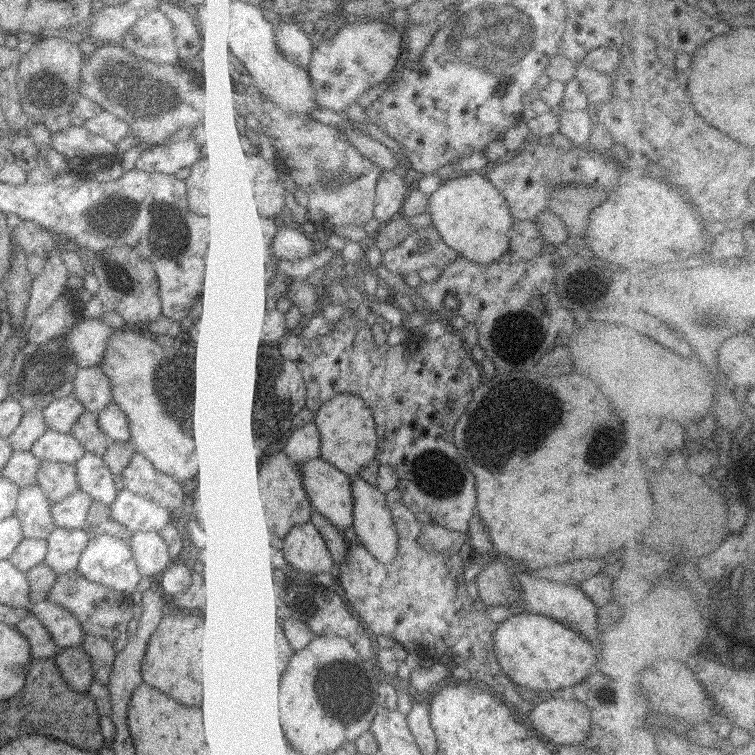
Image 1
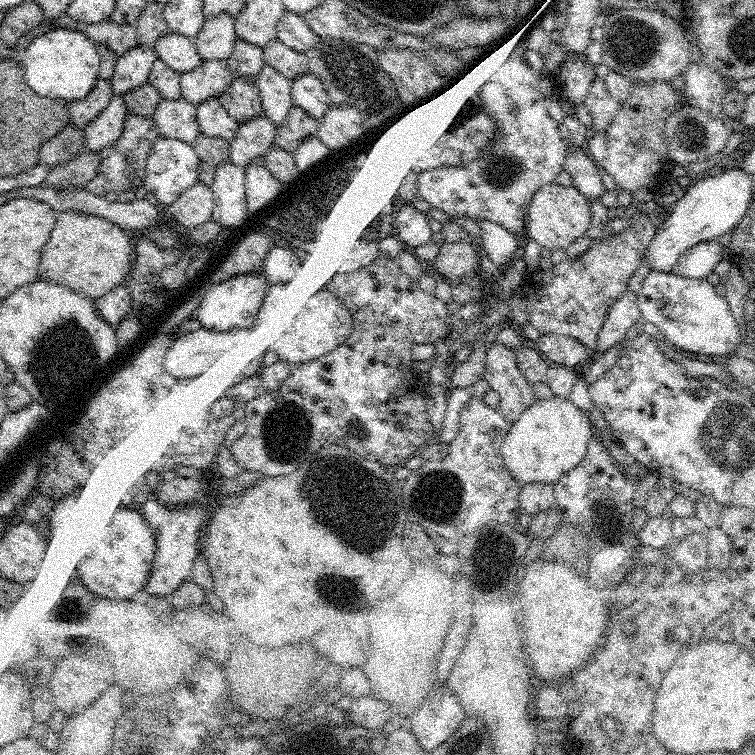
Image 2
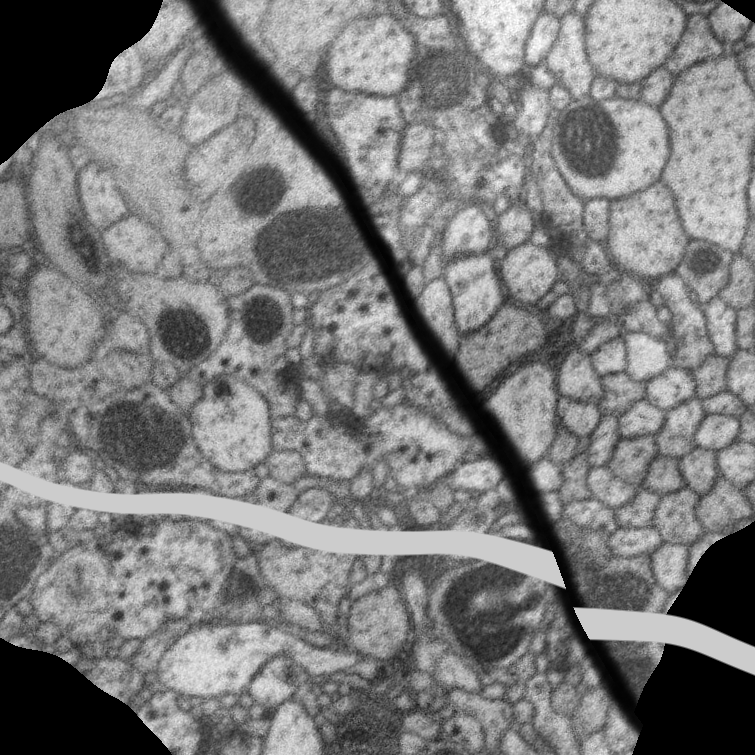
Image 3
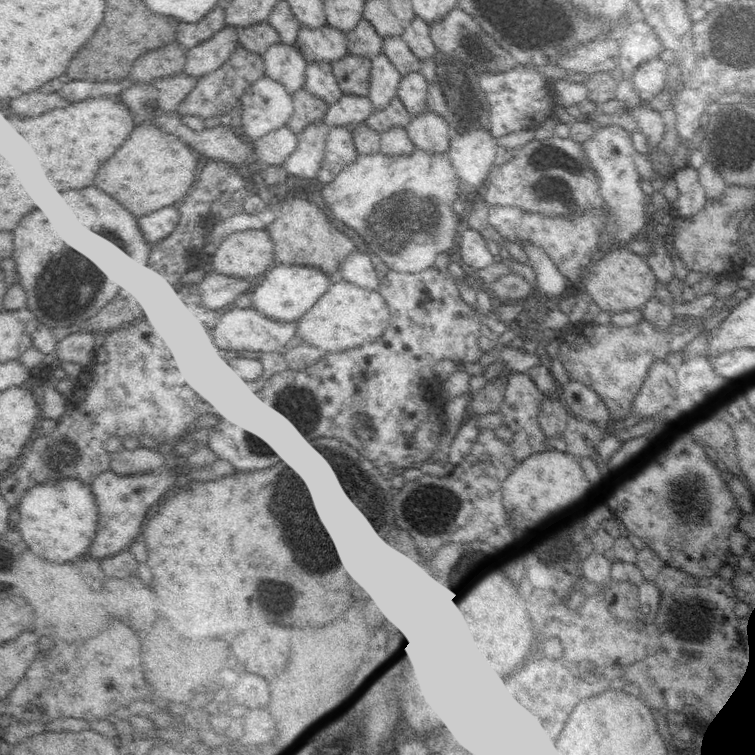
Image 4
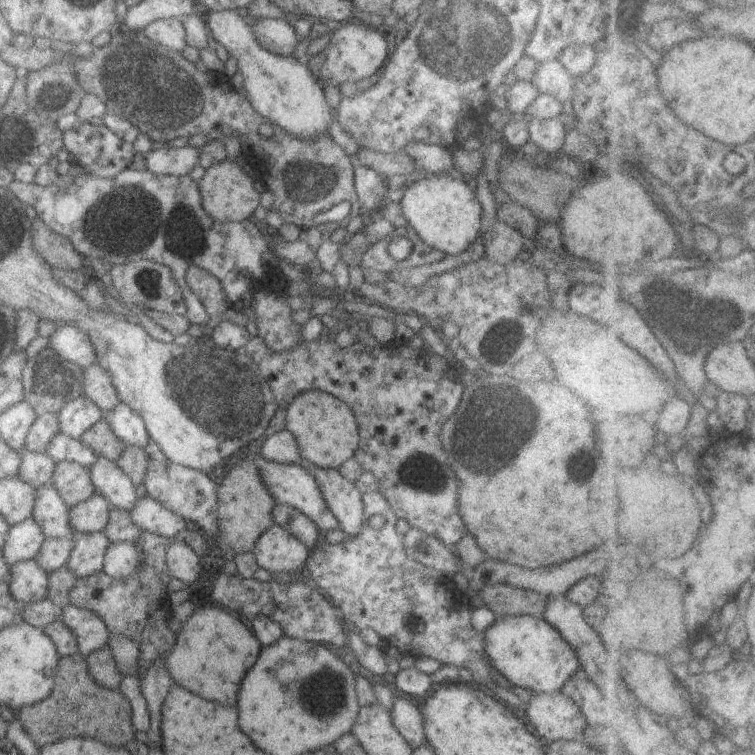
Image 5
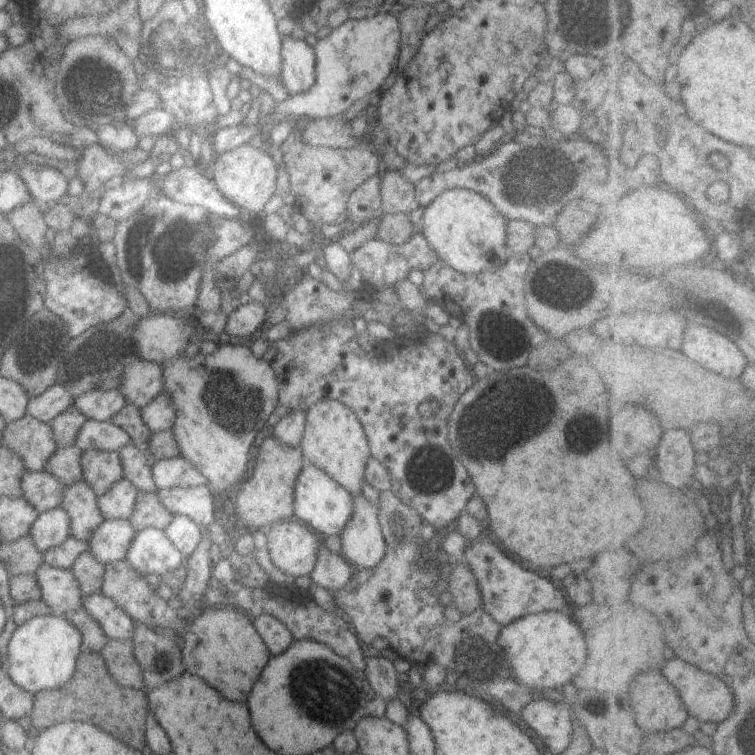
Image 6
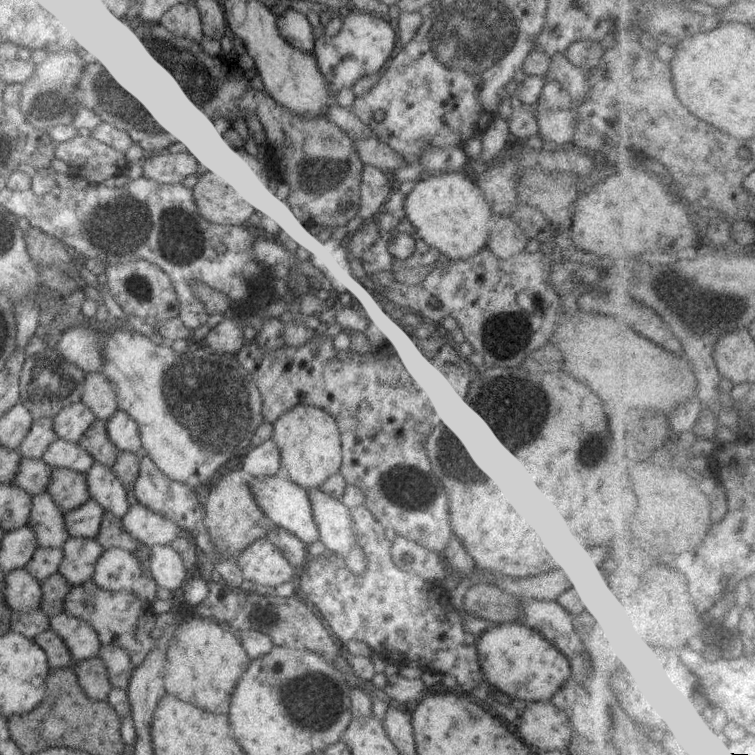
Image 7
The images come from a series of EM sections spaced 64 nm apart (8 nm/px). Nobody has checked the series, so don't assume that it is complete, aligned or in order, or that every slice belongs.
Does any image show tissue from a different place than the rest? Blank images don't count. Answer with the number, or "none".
none

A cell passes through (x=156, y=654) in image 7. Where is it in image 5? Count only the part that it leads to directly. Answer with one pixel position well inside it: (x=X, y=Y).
(x=158, y=682)

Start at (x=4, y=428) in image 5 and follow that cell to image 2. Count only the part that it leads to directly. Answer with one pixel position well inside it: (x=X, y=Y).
(x=292, y=30)

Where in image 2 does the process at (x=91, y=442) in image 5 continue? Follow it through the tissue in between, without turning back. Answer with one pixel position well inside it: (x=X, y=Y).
(x=299, y=125)

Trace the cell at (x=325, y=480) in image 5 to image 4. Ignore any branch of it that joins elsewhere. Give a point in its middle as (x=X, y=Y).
(x=242, y=329)

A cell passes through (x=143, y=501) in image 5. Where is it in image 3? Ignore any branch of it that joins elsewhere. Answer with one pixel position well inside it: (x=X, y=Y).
(x=575, y=377)

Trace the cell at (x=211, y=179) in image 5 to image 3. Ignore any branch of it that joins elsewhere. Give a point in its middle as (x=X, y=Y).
(x=379, y=626)

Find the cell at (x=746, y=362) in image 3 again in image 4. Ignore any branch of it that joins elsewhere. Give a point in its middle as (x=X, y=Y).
(x=252, y=4)

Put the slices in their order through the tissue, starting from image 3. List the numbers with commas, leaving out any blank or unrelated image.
3, 6, 4, 2, 1, 7, 5

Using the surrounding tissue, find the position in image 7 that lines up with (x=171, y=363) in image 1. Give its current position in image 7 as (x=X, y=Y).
(x=187, y=368)

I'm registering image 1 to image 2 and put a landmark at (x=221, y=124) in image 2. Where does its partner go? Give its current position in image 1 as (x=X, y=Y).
(x=82, y=503)

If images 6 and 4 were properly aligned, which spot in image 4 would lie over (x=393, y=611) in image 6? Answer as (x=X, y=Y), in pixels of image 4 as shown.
(x=130, y=374)

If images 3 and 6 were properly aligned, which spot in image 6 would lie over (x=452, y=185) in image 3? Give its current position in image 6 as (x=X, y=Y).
(x=407, y=577)

